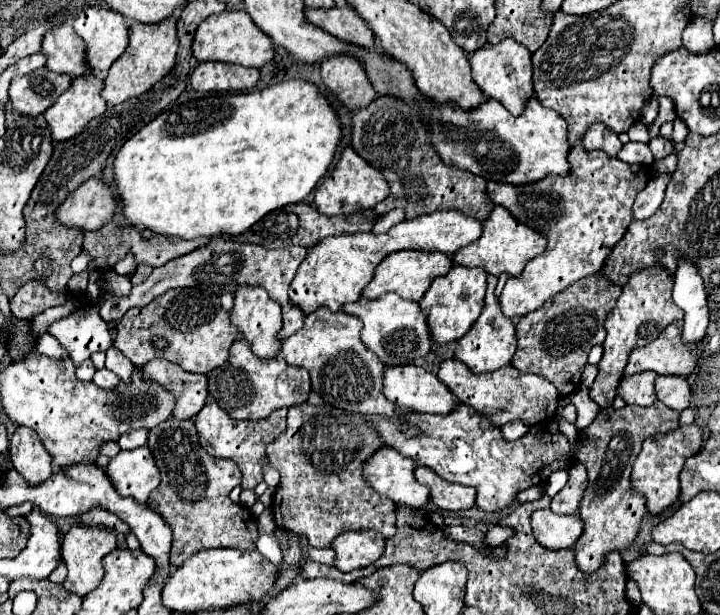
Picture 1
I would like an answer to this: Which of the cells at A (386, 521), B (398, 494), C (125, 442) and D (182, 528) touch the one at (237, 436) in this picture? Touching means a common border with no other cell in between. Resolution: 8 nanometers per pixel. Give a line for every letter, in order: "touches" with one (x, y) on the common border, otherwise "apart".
A: touches (280, 434)
B: apart
C: apart
D: touches (215, 455)

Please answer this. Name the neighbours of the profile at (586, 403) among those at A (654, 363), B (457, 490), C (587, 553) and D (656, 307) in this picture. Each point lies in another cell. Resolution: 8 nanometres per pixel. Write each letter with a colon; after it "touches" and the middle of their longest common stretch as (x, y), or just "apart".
A: apart
B: apart
C: touches (591, 423)
D: touches (593, 400)

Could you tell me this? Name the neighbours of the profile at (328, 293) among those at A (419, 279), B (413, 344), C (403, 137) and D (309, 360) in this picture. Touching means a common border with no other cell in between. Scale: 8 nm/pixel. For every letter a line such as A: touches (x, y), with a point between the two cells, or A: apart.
A: touches (401, 250)
B: touches (351, 302)
C: touches (448, 208)
D: touches (324, 306)

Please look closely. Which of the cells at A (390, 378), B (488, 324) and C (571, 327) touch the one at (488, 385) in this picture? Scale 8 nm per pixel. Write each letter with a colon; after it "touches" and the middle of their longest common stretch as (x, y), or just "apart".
A: touches (448, 388)
B: touches (476, 372)
C: touches (539, 376)

